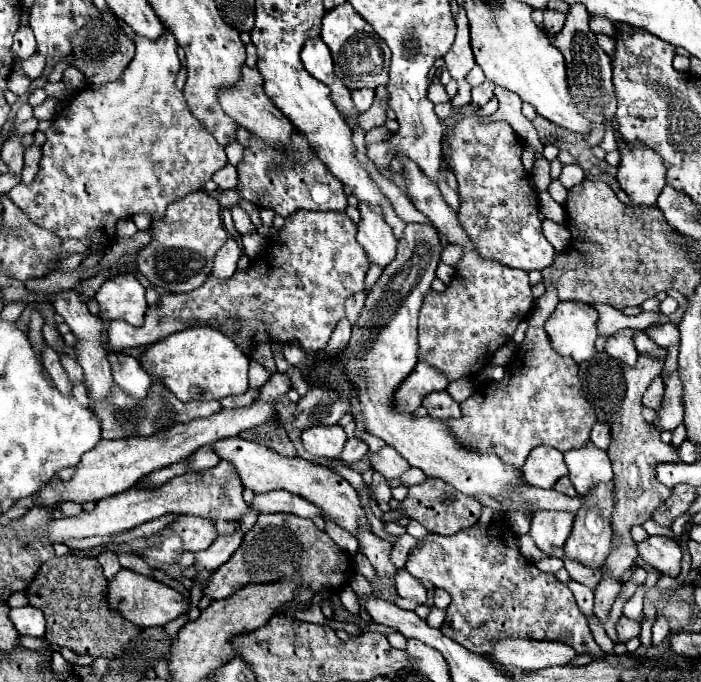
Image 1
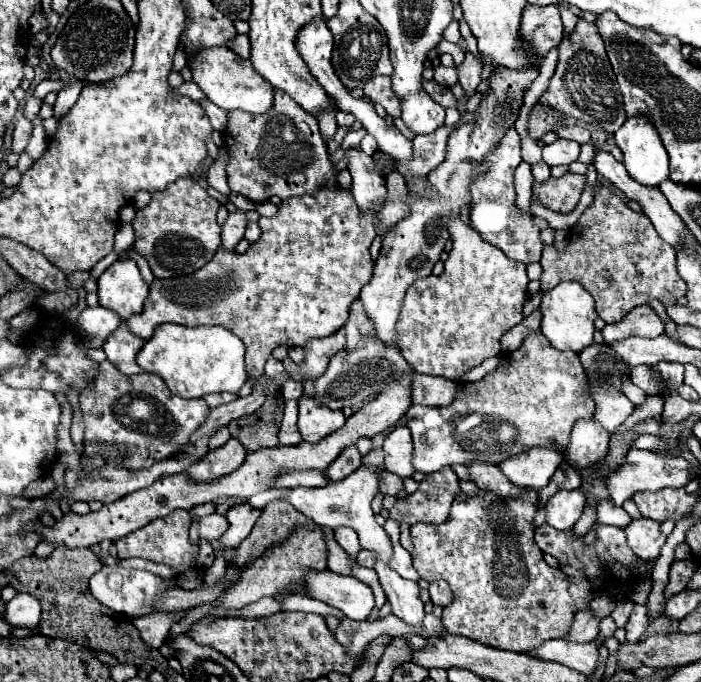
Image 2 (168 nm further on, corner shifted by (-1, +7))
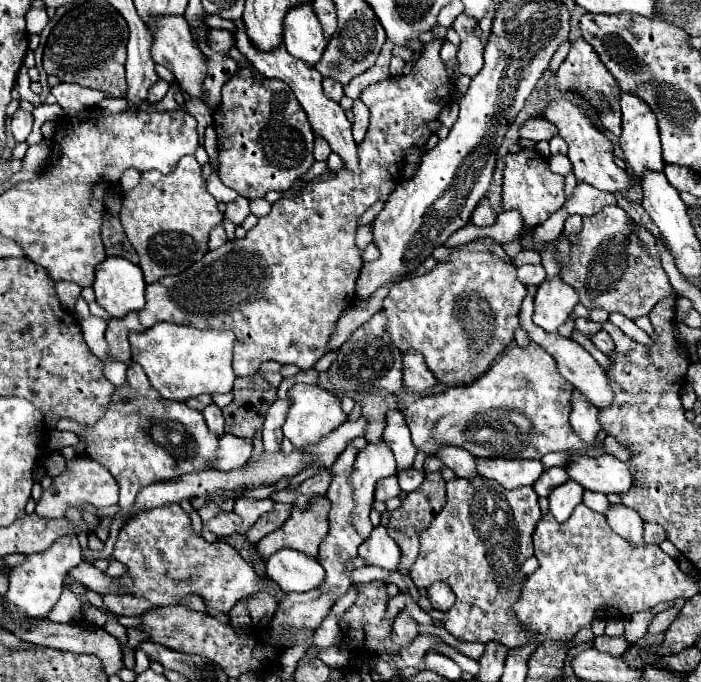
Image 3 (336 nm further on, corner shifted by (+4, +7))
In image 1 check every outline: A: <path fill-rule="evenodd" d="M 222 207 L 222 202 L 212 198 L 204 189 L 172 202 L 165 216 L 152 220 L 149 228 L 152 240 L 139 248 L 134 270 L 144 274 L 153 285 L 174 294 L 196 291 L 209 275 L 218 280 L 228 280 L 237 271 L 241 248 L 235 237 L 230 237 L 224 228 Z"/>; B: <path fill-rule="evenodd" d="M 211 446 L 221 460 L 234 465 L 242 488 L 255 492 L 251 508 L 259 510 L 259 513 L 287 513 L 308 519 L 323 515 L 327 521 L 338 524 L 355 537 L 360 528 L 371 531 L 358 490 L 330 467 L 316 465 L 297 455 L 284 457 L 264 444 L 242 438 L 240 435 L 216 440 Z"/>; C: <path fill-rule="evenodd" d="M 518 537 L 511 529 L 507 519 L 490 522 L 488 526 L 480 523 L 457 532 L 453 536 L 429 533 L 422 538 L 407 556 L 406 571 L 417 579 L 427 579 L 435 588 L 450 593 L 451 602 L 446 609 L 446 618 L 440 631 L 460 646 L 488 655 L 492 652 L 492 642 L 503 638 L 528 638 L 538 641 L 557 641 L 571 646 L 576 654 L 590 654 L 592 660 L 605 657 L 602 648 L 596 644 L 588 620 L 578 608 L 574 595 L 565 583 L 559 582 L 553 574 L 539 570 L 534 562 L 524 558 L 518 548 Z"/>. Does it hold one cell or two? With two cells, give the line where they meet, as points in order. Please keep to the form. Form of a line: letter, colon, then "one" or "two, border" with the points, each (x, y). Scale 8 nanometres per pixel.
A: two, border (229, 236), (214, 254), (211, 274)
B: two, border (256, 494), (274, 489), (286, 489), (313, 503), (320, 510), (321, 514)
C: one

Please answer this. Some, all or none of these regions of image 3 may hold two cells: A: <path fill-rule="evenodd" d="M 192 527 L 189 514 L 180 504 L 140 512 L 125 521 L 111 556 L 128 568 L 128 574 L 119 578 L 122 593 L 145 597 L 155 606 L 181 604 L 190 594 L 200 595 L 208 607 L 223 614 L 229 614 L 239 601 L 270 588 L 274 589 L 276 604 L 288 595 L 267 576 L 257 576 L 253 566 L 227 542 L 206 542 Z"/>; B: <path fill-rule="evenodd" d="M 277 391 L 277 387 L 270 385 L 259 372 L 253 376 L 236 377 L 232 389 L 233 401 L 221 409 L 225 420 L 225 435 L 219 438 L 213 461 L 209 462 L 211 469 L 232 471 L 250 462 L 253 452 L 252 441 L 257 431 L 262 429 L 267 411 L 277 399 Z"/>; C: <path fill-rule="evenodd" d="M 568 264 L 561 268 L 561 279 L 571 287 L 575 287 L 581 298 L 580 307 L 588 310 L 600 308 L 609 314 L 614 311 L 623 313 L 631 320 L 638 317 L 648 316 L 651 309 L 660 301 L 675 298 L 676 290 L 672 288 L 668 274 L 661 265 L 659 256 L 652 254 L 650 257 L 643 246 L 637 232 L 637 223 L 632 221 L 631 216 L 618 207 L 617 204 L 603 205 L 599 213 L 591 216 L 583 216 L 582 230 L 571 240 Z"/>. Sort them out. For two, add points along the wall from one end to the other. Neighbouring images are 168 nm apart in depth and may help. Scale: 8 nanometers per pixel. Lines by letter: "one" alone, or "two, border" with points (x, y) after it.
A: one
B: two, border (225, 434), (234, 434), (251, 442)
C: one

